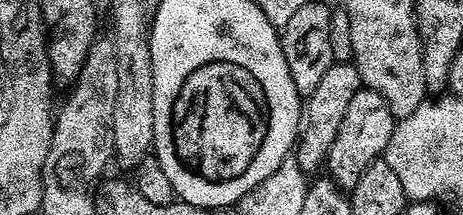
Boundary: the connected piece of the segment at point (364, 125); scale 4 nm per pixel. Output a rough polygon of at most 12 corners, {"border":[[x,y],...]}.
{"border":[[361,88],[330,143],[327,176],[350,191],[396,130],[386,99]]}

